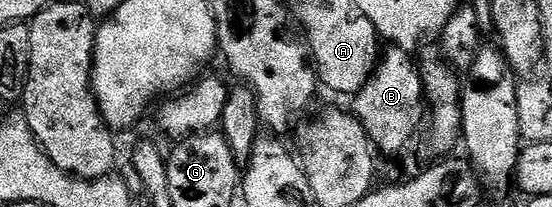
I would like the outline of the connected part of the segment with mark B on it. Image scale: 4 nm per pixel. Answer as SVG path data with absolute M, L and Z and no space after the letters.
M387 47L381 53L366 85L353 93L353 115L358 117L370 143L379 153L387 152L388 155L394 156L397 152L404 151L413 142L418 127L421 124L423 127L424 117L428 112L424 103L424 76L421 71L414 69L414 59L415 57L403 48Z

